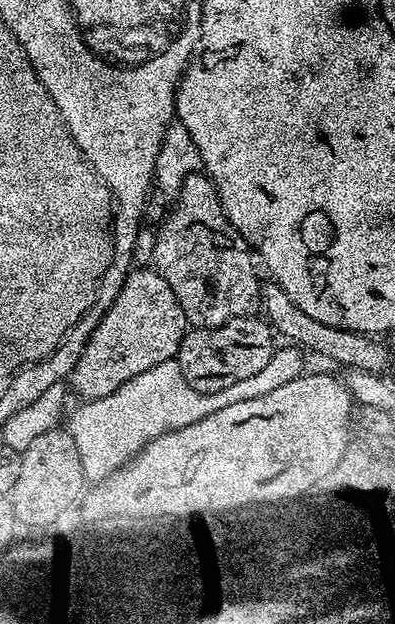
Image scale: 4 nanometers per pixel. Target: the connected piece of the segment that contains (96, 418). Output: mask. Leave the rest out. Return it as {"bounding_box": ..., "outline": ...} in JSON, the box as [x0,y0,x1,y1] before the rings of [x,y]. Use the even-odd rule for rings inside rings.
{"bounding_box":[69,346,304,481],"outline":[[[299,346],[287,347],[291,348],[276,347],[273,358],[262,370],[257,370],[257,374],[252,374],[250,378],[241,378],[241,382],[225,386],[221,394],[215,390],[203,391],[190,384],[178,359],[173,359],[129,378],[129,382],[125,382],[105,398],[87,400],[87,412],[75,408],[79,413],[79,420],[69,420],[69,431],[81,454],[84,477],[88,481],[106,481],[158,436],[176,432],[178,428],[184,428],[193,422],[201,422],[201,418],[213,414],[221,406],[233,406],[233,402],[245,402],[249,398],[273,394],[277,386],[285,386],[285,382],[293,382],[304,375],[304,349]]]}

